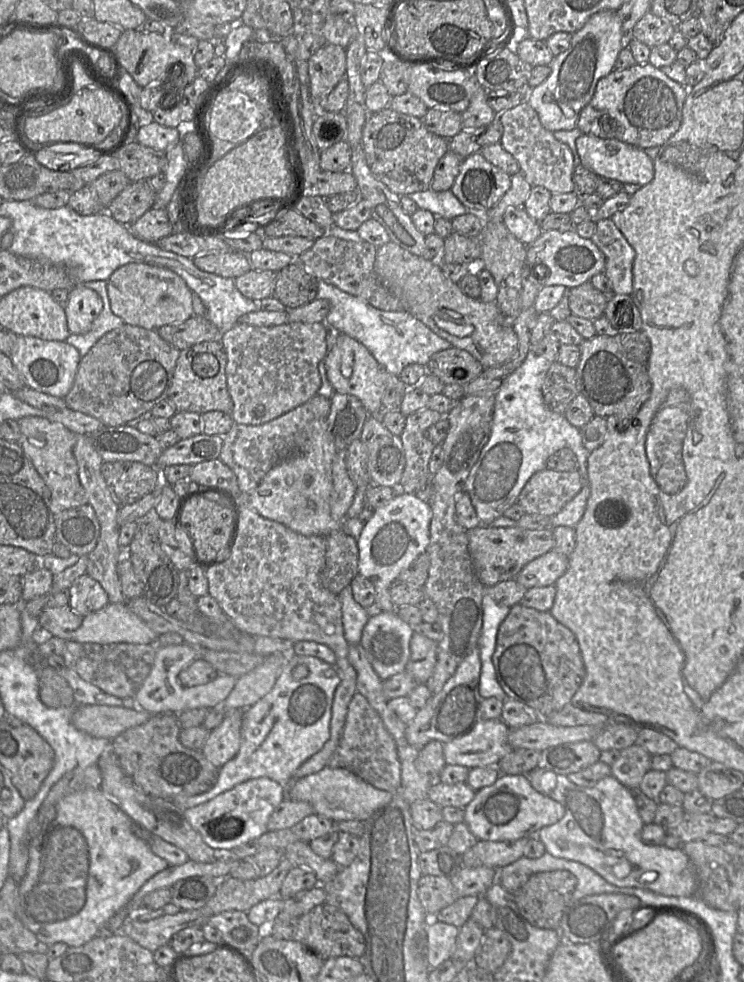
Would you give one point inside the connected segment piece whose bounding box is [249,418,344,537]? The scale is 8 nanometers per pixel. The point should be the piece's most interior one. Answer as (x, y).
(296, 493)

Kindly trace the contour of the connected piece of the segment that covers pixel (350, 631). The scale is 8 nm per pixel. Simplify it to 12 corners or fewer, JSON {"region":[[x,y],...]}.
{"region":[[350,586],[337,596],[345,639],[359,645],[370,617],[354,600]]}

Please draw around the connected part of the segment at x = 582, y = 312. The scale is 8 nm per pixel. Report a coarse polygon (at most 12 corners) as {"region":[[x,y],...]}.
{"region":[[590,281],[569,289],[574,316],[603,316],[607,297]]}

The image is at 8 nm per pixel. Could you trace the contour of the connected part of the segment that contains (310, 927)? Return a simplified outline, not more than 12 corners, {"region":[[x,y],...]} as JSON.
{"region":[[323,903],[298,918],[293,940],[322,960],[360,959],[363,934]]}

